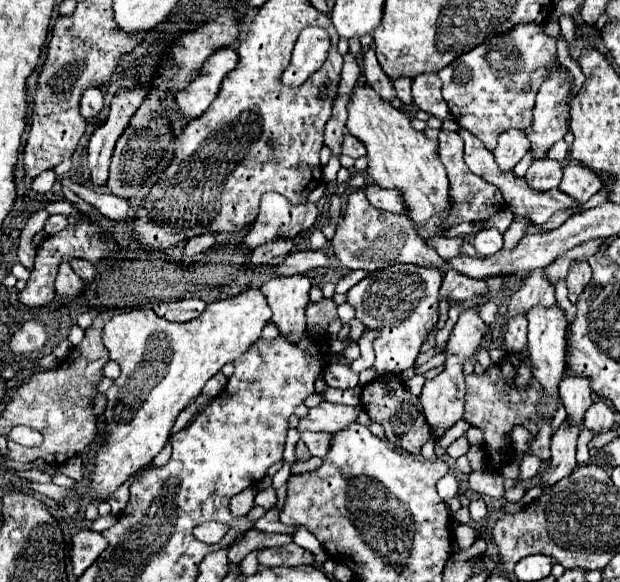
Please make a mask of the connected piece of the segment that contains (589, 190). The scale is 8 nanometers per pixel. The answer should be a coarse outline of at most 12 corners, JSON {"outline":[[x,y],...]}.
{"outline":[[579,163],[563,167],[559,191],[581,199],[603,189],[601,179]]}

